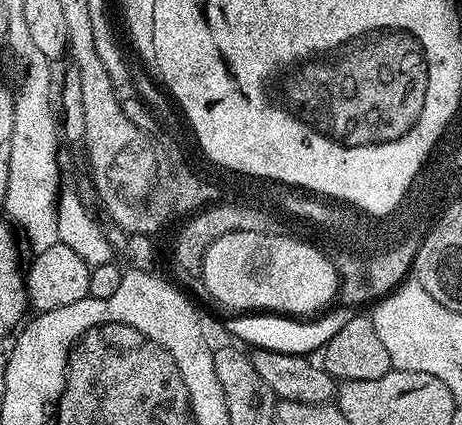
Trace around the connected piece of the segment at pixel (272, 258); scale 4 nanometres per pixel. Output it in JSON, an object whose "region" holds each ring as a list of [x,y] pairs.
{"region":[[[227,233],[217,237],[203,255],[200,277],[216,302],[235,307],[238,313],[271,312],[310,317],[329,308],[339,294],[337,270],[330,268],[322,255],[310,251],[310,247],[286,243],[286,239],[276,237]]]}

